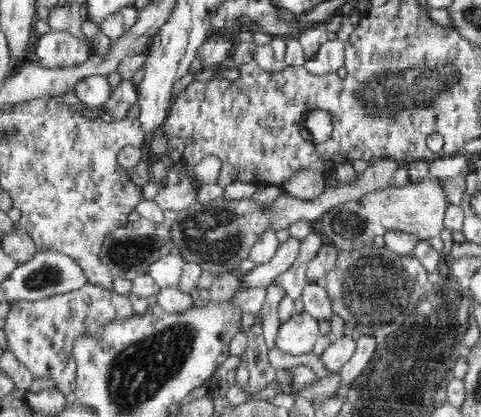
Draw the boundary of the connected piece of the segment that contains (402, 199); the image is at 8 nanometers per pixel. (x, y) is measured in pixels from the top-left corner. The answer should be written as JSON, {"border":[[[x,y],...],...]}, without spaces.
{"border":[[[434,178],[421,180],[413,183],[407,183],[401,187],[391,186],[381,190],[381,192],[371,192],[371,194],[365,194],[361,200],[355,200],[355,202],[347,202],[343,206],[337,206],[333,210],[329,210],[327,214],[321,216],[319,220],[319,230],[325,235],[326,243],[333,244],[337,249],[361,249],[367,244],[373,243],[373,238],[384,236],[385,232],[389,230],[399,230],[401,232],[407,232],[418,239],[433,238],[441,234],[444,229],[443,220],[445,220],[445,210],[449,206],[447,201],[447,193],[443,189],[441,182],[438,182]]]}

